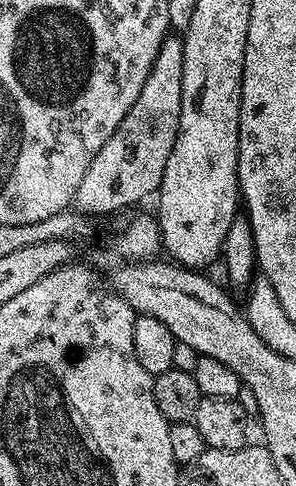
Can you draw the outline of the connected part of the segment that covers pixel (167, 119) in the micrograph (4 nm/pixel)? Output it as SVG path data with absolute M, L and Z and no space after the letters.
M167 36L160 44L160 52L156 52L152 72L148 72L148 80L144 80L144 88L140 88L136 104L128 108L128 116L120 120L114 135L106 141L104 148L100 148L100 152L96 152L92 164L88 164L88 172L84 172L84 180L80 180L80 188L76 188L72 206L79 214L114 214L125 206L134 206L137 202L144 201L149 194L150 197L157 195L164 168L168 164L168 156L172 156L172 144L176 144L180 128L180 88L183 80L184 44L181 37Z

